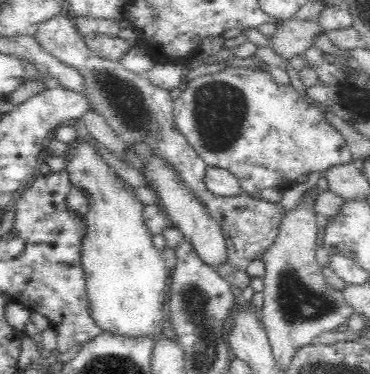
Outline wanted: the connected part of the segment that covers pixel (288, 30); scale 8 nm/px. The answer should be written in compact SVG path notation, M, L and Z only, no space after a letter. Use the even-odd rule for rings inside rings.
M294 16L278 24L270 39L277 54L292 59L301 57L305 50L314 47L314 40L324 32L326 30L319 18L299 20Z

